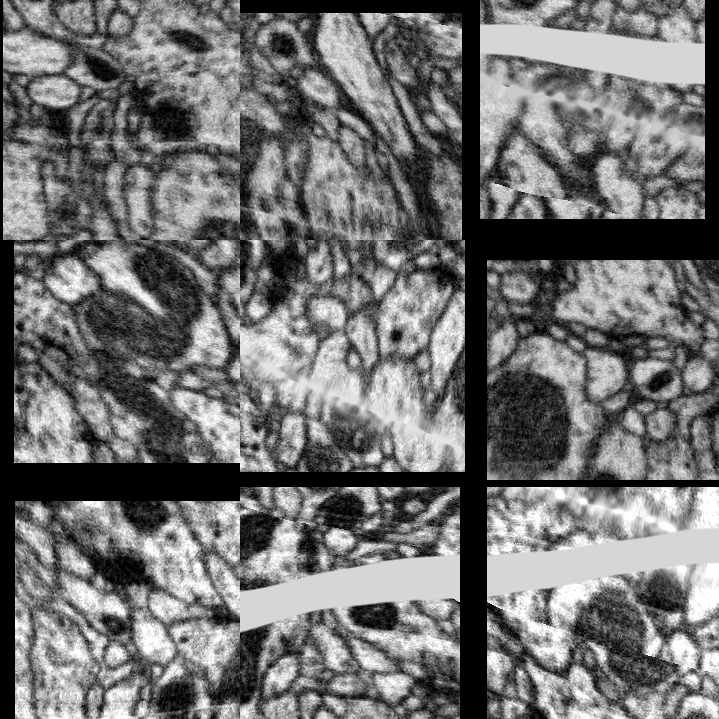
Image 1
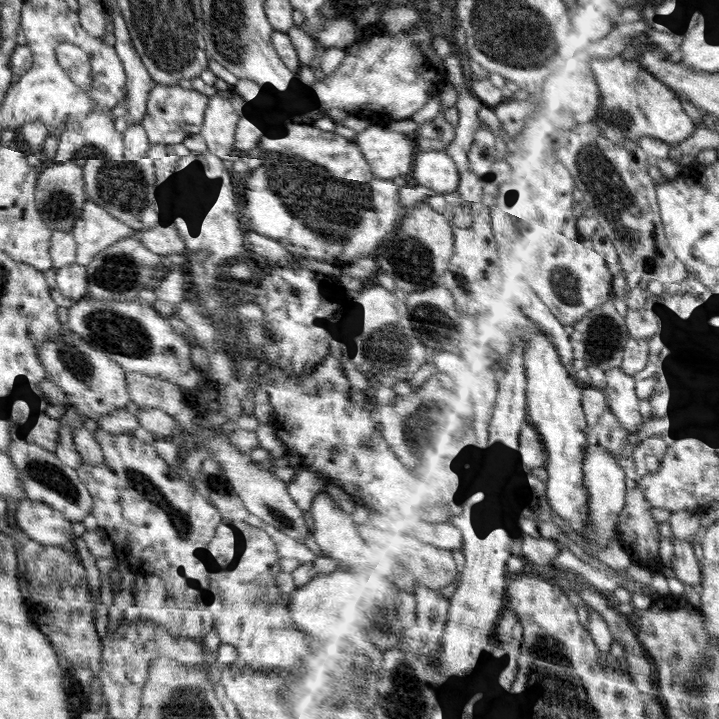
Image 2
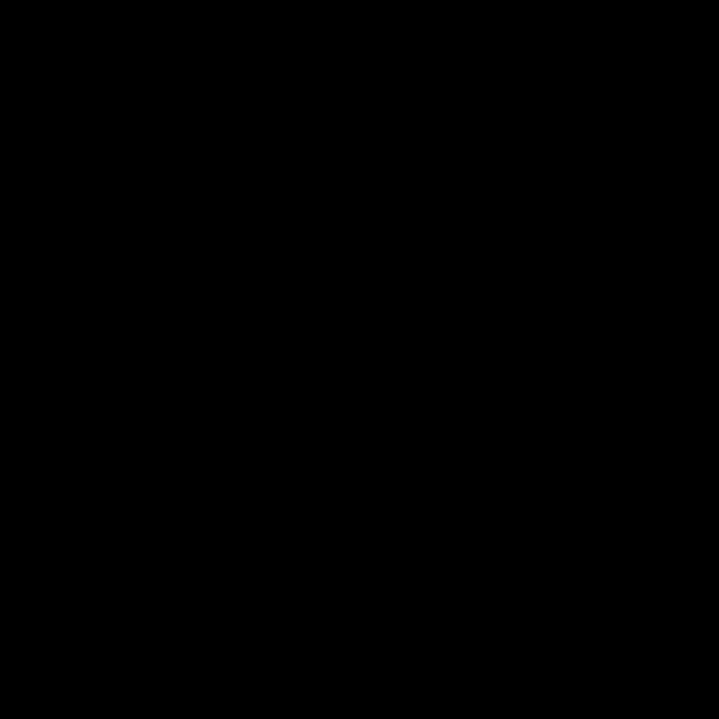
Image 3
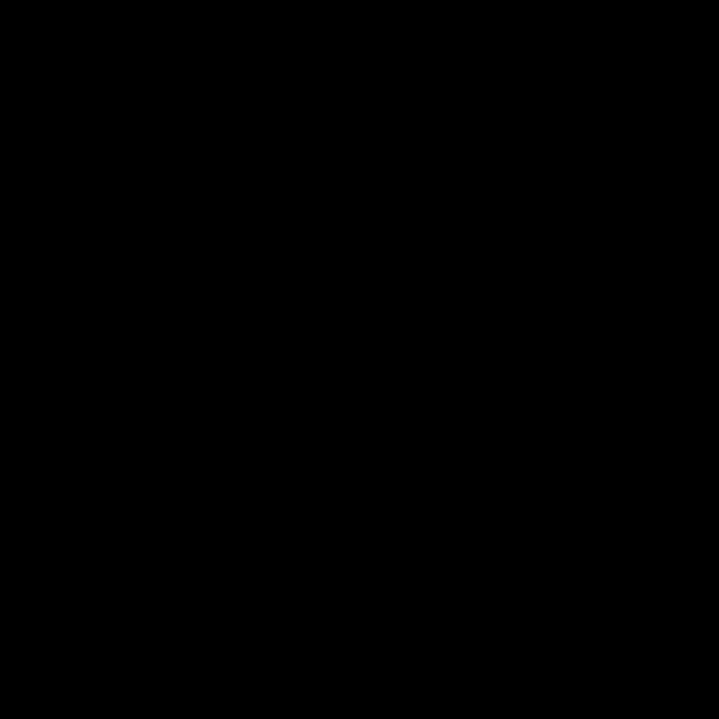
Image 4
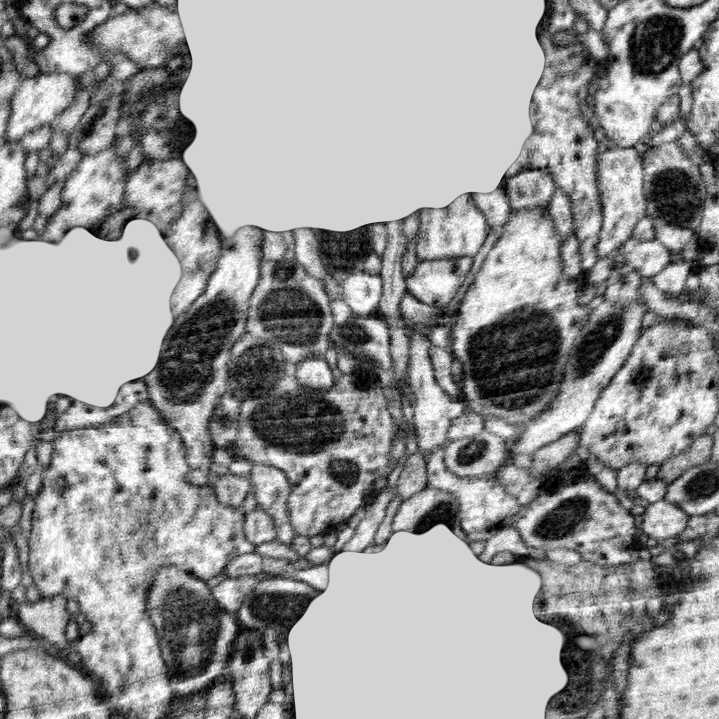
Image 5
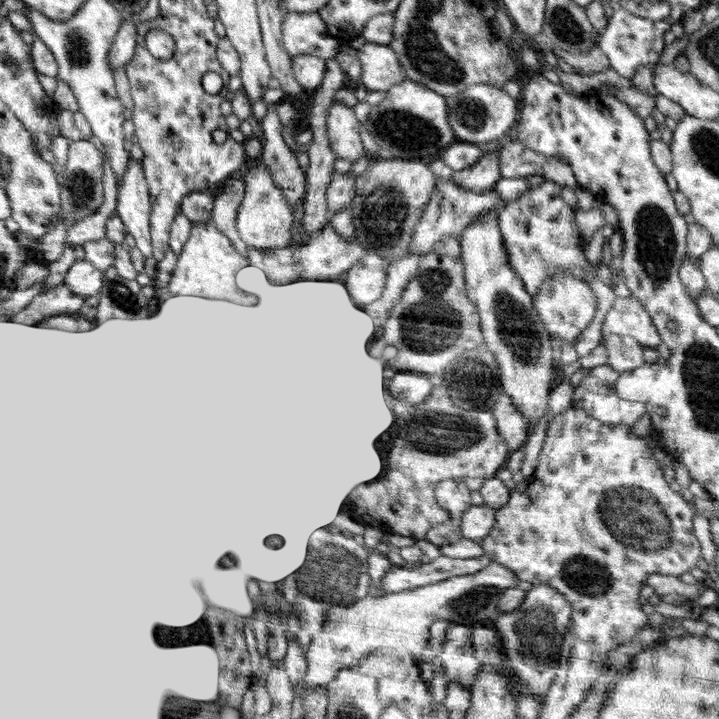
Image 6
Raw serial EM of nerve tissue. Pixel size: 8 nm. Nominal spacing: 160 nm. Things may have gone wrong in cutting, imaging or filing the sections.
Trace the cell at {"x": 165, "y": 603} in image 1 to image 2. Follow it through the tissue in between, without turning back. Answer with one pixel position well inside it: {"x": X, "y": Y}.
{"x": 446, "y": 536}

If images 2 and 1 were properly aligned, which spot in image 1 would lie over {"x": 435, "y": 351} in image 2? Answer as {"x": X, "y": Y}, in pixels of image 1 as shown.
{"x": 658, "y": 638}

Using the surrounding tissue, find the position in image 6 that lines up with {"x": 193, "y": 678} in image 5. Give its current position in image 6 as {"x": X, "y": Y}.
{"x": 533, "y": 665}

